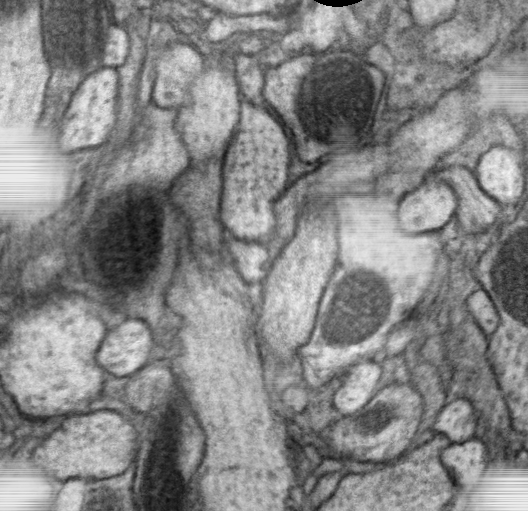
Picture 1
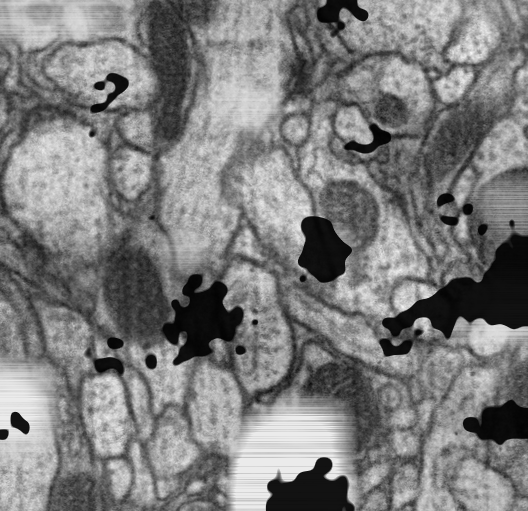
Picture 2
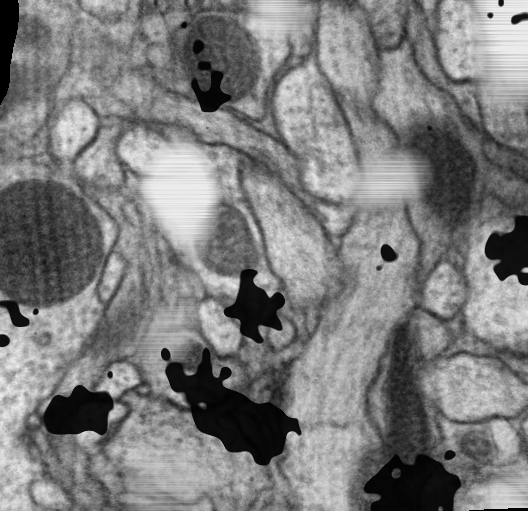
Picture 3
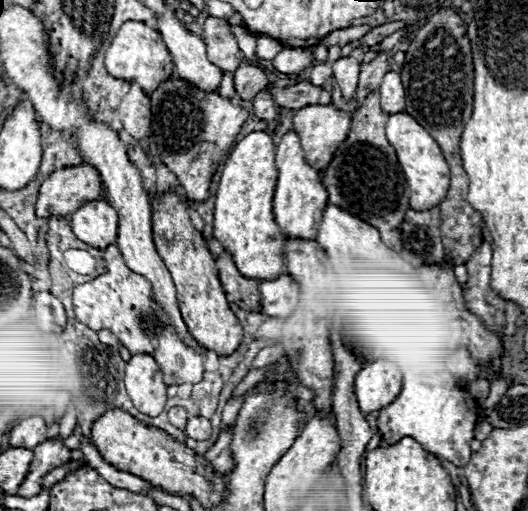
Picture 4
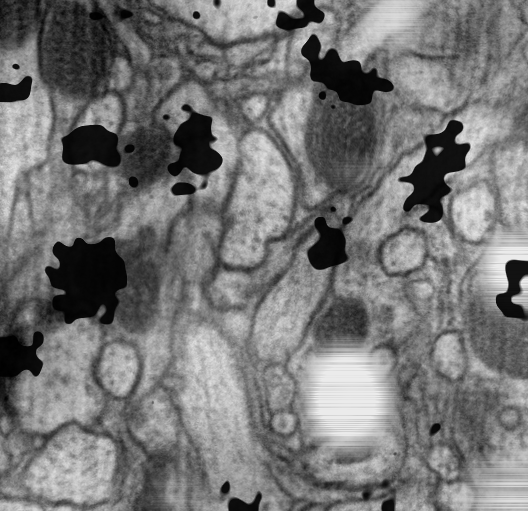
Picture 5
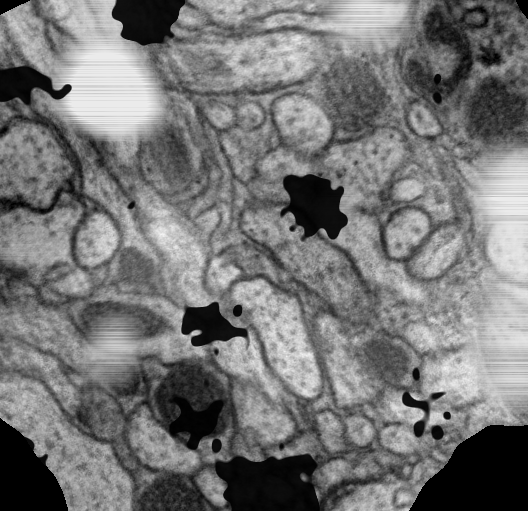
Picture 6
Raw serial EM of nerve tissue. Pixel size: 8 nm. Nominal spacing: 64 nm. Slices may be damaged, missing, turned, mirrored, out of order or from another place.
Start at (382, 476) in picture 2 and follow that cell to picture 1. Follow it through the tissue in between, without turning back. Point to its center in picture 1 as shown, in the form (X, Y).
(357, 31)

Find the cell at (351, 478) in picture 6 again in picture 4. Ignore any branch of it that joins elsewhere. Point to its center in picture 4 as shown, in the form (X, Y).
(266, 50)

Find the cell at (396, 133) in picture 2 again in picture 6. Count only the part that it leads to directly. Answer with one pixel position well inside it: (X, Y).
(261, 61)

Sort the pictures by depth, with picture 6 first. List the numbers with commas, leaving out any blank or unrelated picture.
6, 4, 5, 1, 3, 2

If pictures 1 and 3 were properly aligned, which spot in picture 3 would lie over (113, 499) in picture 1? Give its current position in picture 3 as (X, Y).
(463, 444)

